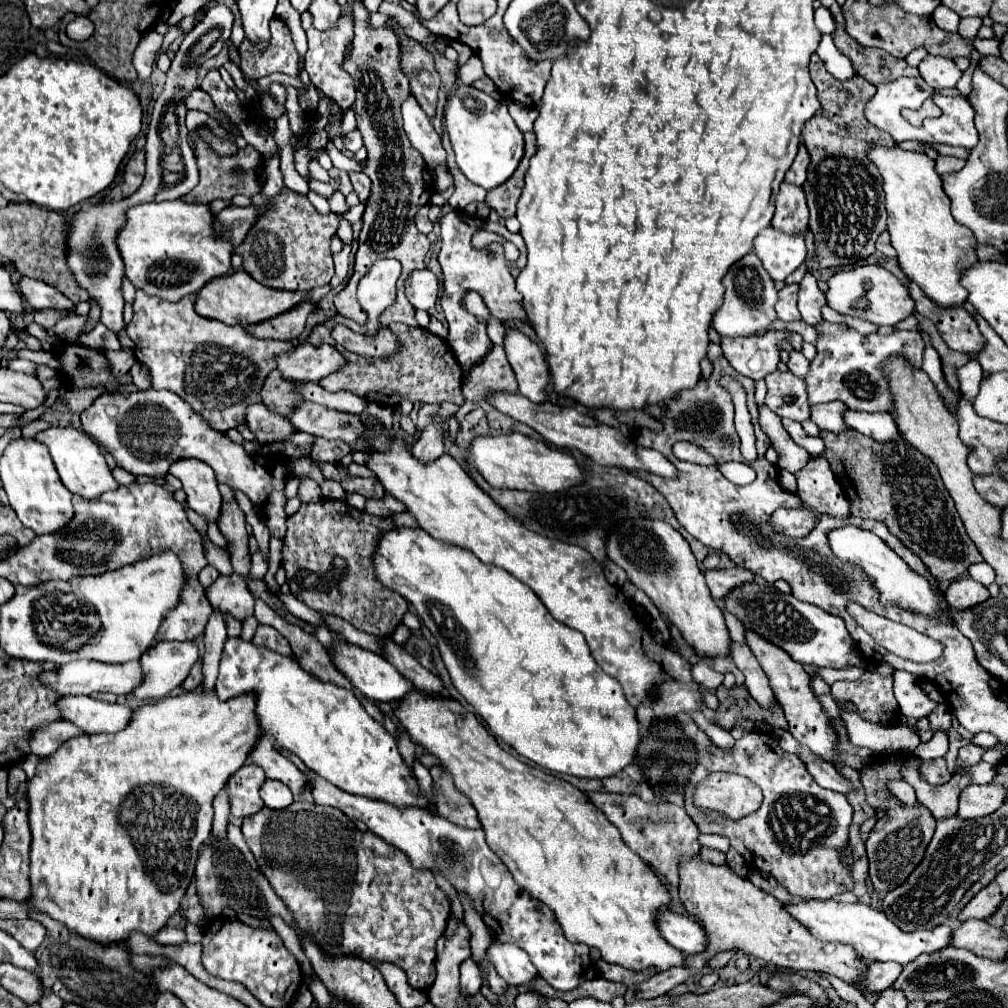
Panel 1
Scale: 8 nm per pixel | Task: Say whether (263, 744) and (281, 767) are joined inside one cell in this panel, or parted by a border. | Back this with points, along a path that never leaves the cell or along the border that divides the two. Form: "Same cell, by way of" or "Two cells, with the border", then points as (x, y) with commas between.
Same cell, by way of (270, 754), (280, 761)

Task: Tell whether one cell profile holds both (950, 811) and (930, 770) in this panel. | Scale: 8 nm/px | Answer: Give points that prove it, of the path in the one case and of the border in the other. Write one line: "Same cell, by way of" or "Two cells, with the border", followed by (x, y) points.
Two cells, with the border (919, 759), (919, 774), (928, 783), (943, 785), (948, 783), (953, 776)

